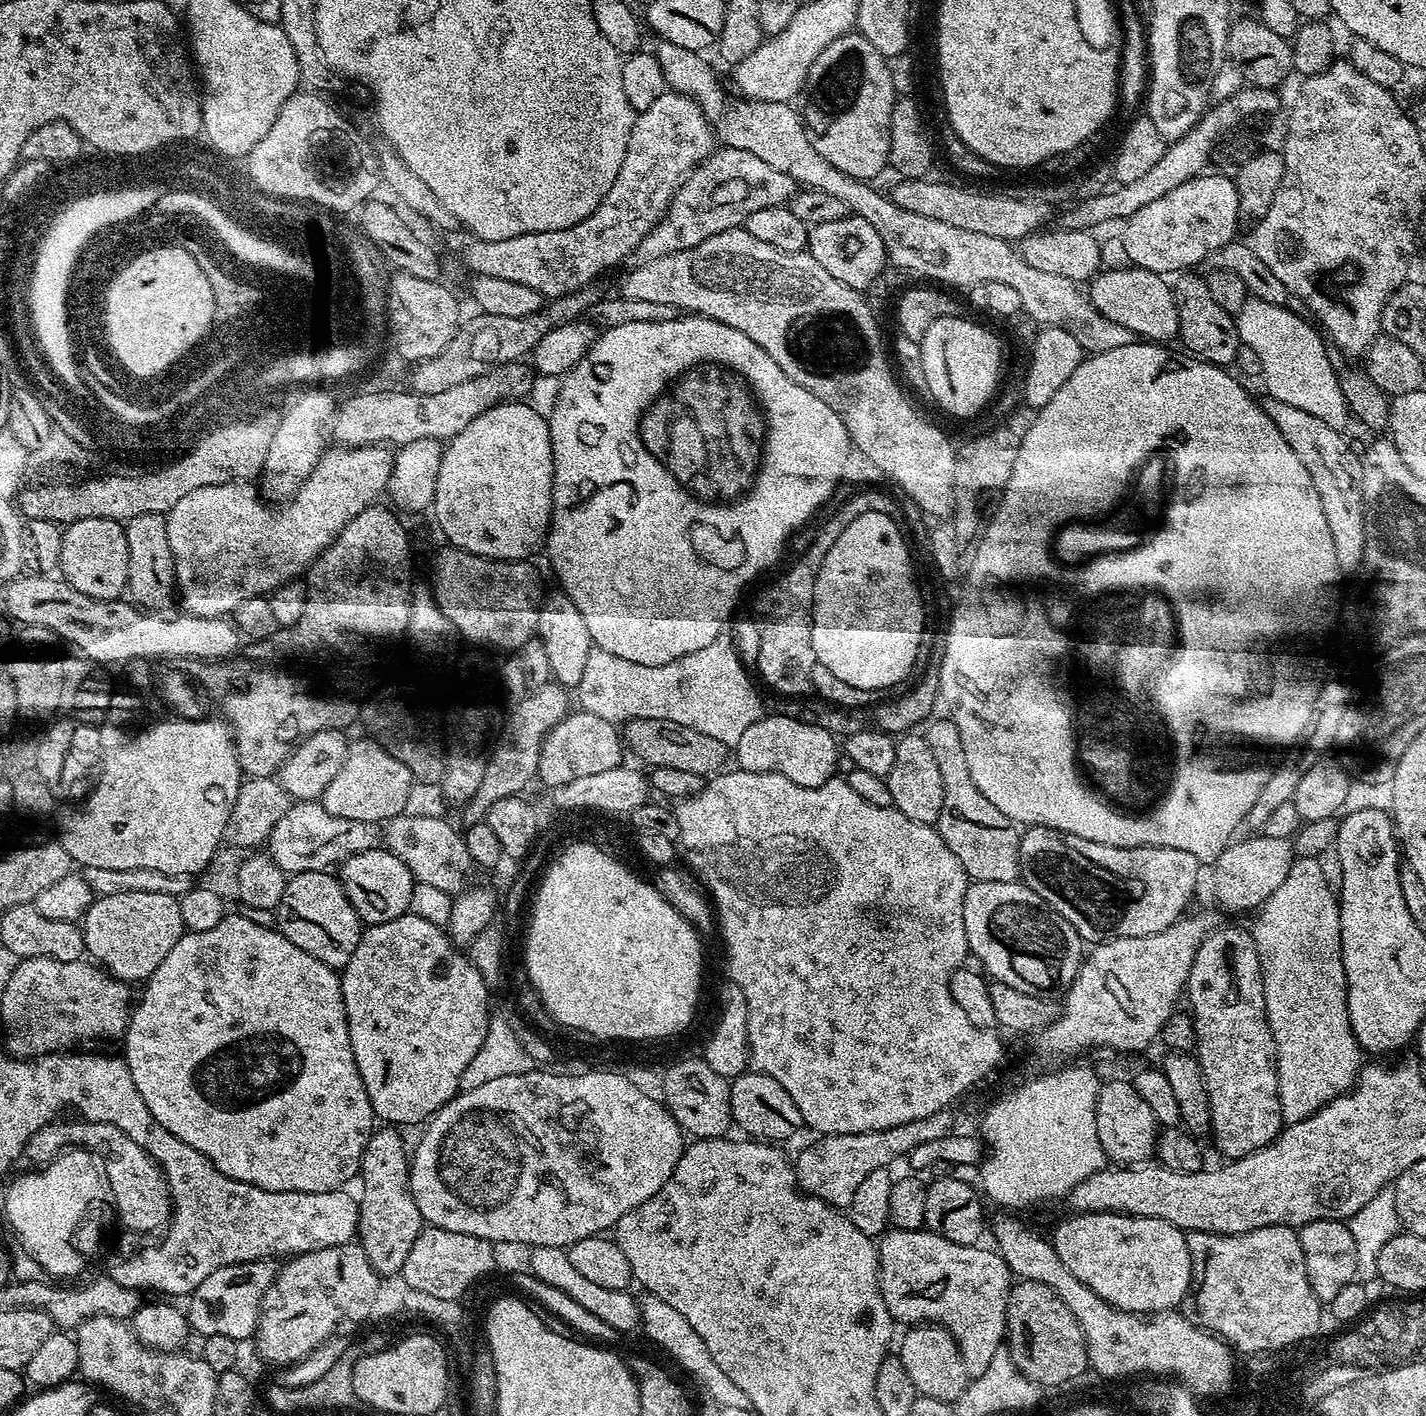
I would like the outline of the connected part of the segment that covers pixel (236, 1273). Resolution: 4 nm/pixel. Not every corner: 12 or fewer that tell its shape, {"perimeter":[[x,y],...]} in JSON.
{"perimeter":[[271,1259],[214,1270],[187,1301],[192,1332],[255,1337]]}

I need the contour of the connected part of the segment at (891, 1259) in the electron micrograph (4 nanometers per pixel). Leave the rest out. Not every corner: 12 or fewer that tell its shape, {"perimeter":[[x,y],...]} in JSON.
{"perimeter":[[879,1237],[893,1321],[947,1328],[969,1377],[1005,1343],[1010,1273],[991,1247]]}

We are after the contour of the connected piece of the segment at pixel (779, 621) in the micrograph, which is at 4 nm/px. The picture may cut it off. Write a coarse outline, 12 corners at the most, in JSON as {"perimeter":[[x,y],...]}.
{"perimeter":[[825,541],[762,589],[756,668],[774,691],[813,691],[812,599]]}

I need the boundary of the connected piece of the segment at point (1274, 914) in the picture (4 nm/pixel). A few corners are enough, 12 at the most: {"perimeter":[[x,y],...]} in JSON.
{"perimeter":[[1300,858],[1255,913],[1284,1124],[1355,1085],[1340,906]]}

